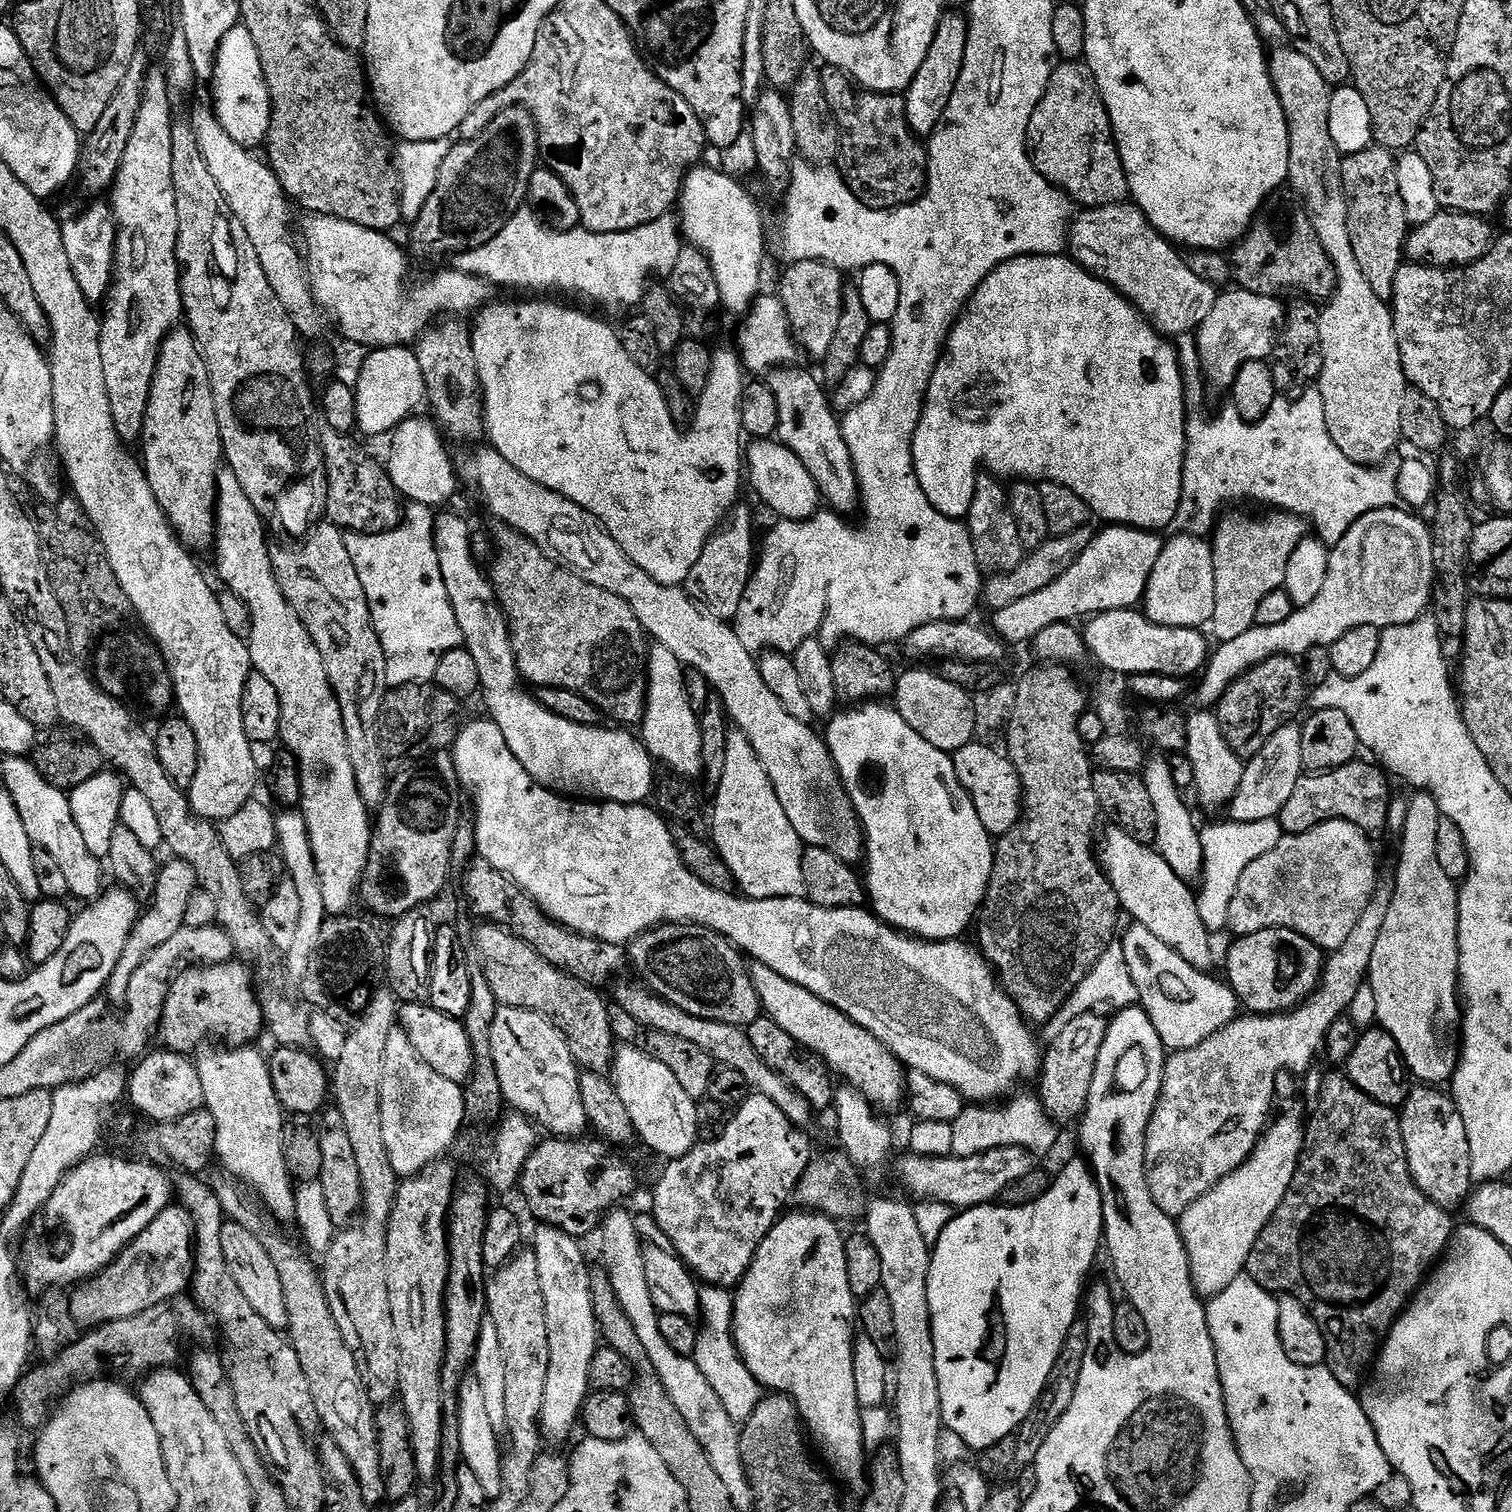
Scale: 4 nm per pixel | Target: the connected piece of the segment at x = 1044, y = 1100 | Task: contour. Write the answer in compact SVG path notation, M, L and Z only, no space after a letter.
M1093 1010L1074 1018L1058 1038L1054 1038L1042 1056L1042 1071L1039 1073L1040 1092L1038 1099L1044 1111L1057 1122L1075 1121L1083 1113L1090 1082L1094 1078L1094 1066L1098 1062L1098 1050L1102 1048L1104 1035L1108 1029L1108 1020L1100 1017L1099 1011Z

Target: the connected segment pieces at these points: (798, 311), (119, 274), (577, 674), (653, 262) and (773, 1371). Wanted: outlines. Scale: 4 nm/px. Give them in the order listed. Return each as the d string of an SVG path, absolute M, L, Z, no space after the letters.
M797 260L787 265L784 277L780 280L778 295L782 306L786 310L788 324L792 327L792 337L797 345L808 356L813 356L816 362L823 361L824 355L830 350L830 342L834 333L838 331L838 314L842 314L842 298L846 281L843 280L841 269L834 268L830 264L823 264L820 260Z
M152 66L144 83L144 97L138 112L134 134L130 134L130 146L122 158L122 166L116 175L110 193L110 207L116 222L116 262L114 279L108 290L106 305L108 317L100 326L102 350L102 374L106 374L106 394L110 398L110 410L116 433L121 441L139 441L144 430L144 415L160 357L162 342L173 328L181 323L184 303L180 293L180 263L176 257L178 246L178 202L174 202L174 154L172 153L173 97L168 91L168 80L163 67Z
M523 538L517 539L516 548L524 564L496 564L490 571L496 599L508 620L508 633L512 639L512 653L516 655L516 668L525 681L537 689L556 687L574 691L599 708L609 721L620 726L639 725L644 718L644 703L648 697L648 653L645 648L620 648L631 640L645 637L634 610L618 594L602 590L586 582L575 572L569 572L551 555L536 556L537 545Z
M525 206L519 208L510 218L510 222L506 222L506 226L498 235L491 240L490 243L484 244L481 248L475 248L472 252L461 252L455 257L455 267L459 271L468 273L469 276L478 276L481 280L488 281L489 285L496 286L501 284L504 288L557 288L560 292L577 292L580 296L585 296L588 300L593 300L596 304L609 304L610 307L628 308L631 304L636 304L646 296L646 289L649 287L651 276L661 276L667 278L672 275L674 265L678 262L678 254L682 247L682 236L678 231L678 220L675 215L669 214L658 218L654 222L650 222L646 226L638 226L634 230L626 230L625 232L589 232L587 228L581 226L570 230L569 232L555 232L550 226L546 226L544 221L532 211L531 208Z
M815 1210L799 1211L781 1215L758 1246L748 1273L734 1292L736 1309L730 1313L731 1334L746 1370L750 1370L752 1377L765 1389L789 1396L796 1403L807 1435L813 1445L820 1447L825 1462L842 1479L856 1484L866 1476L862 1409L858 1389L854 1387L852 1357L852 1324L854 1328L858 1320L858 1297L850 1290L845 1237L836 1229L837 1221Z

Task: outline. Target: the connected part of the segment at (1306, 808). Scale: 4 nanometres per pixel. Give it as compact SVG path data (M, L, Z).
M1351 760L1350 763L1329 769L1327 772L1302 774L1294 786L1293 793L1290 794L1289 801L1280 811L1280 830L1285 835L1305 833L1324 821L1344 820L1366 833L1383 833L1387 829L1387 816L1392 801L1389 777L1379 765L1362 760Z

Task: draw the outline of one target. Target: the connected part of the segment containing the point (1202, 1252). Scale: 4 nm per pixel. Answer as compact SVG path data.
M1288 1108L1278 1116L1264 1129L1248 1160L1217 1182L1178 1218L1192 1281L1201 1297L1217 1296L1234 1278L1245 1275L1250 1250L1254 1242L1258 1242L1258 1234L1262 1234L1292 1184L1300 1151L1304 1149L1306 1120L1296 1108Z

